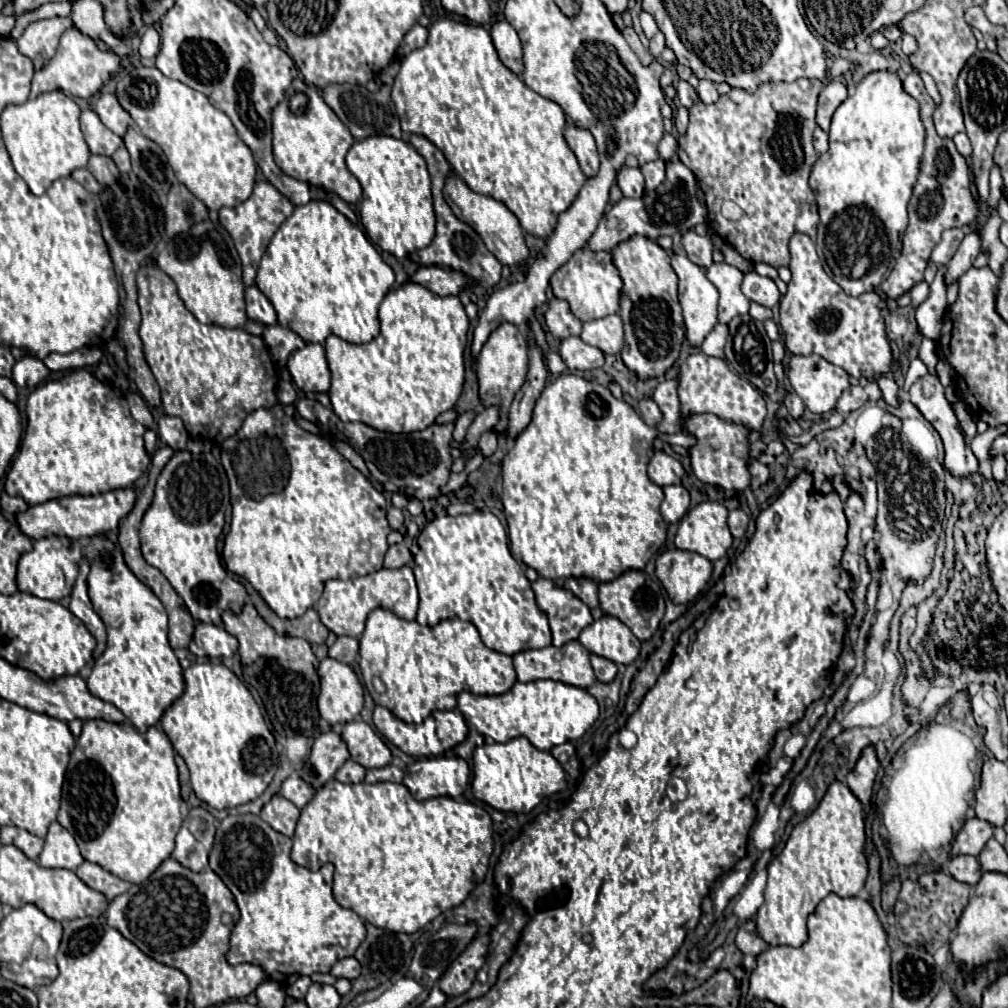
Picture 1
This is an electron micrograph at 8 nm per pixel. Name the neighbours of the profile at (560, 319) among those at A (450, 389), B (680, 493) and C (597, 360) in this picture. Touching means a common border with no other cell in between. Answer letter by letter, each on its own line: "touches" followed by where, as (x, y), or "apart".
A: apart
B: apart
C: touches (570, 336)

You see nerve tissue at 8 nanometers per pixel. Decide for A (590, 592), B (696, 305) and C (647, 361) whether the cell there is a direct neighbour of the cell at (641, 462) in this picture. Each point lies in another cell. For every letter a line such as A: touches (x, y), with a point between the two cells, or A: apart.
A: touches (583, 576)
B: apart
C: apart

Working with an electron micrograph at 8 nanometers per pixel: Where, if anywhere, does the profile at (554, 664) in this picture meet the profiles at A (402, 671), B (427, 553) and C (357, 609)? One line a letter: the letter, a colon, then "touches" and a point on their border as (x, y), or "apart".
A: touches (514, 668)
B: touches (531, 648)
C: apart

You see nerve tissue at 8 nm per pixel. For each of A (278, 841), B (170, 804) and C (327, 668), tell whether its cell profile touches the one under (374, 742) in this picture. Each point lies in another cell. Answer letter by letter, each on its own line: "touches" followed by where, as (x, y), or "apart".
A: apart
B: apart
C: touches (351, 720)

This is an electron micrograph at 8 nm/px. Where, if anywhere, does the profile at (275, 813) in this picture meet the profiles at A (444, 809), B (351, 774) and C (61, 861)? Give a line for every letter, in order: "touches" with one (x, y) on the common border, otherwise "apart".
A: touches (296, 823)
B: apart
C: apart

